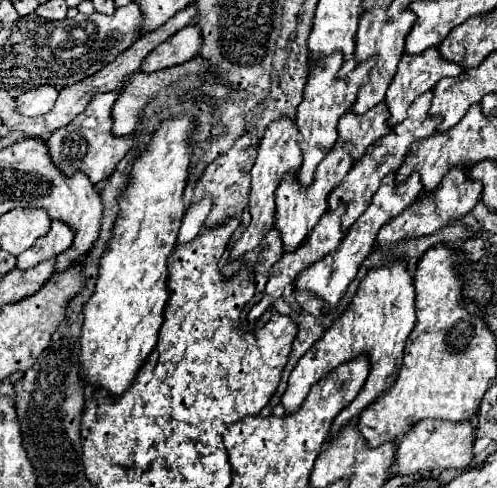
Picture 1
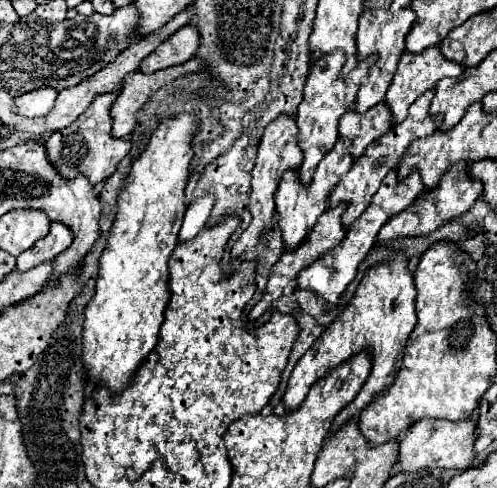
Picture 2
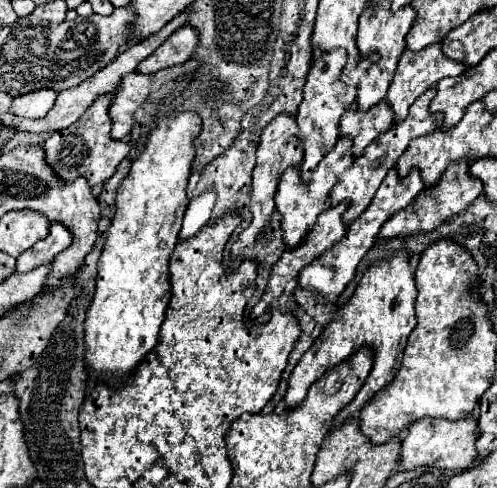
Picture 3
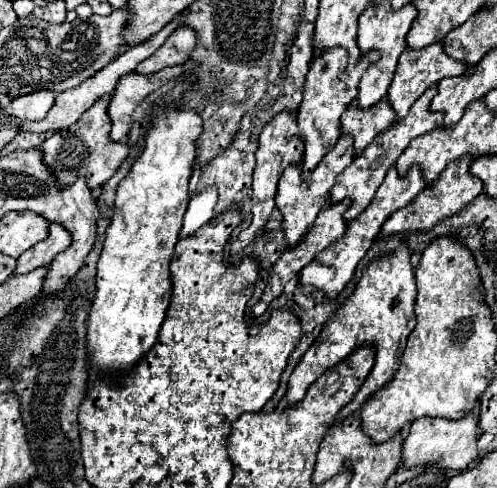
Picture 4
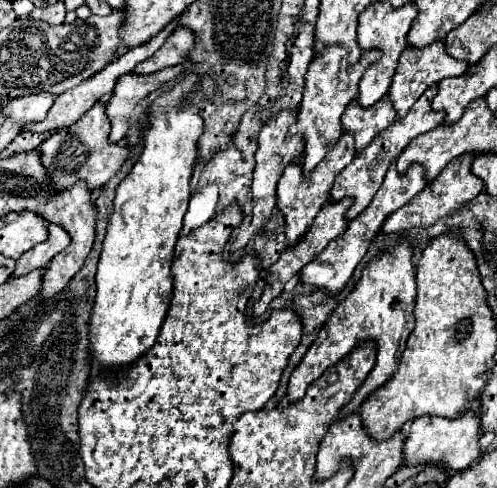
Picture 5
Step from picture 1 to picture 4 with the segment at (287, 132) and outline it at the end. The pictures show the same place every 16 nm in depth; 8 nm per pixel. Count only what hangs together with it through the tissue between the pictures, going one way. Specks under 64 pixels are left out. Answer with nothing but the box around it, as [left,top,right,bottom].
[232,112,304,254]

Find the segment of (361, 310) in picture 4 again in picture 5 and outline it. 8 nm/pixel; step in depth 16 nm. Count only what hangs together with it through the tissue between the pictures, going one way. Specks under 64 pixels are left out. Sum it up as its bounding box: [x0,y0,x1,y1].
[286,240,416,420]

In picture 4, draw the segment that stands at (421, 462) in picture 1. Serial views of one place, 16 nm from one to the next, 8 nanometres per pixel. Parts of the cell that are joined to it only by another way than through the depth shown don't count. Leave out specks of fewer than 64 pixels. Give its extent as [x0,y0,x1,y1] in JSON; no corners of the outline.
[400,412,480,470]

